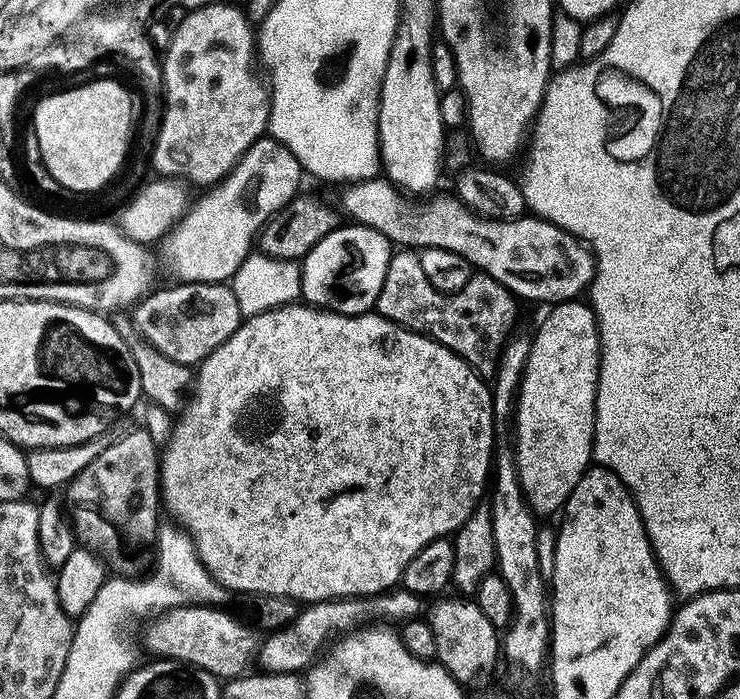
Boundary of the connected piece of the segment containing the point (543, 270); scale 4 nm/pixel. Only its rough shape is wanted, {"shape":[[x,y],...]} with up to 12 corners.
{"shape":[[357,183],[359,223],[454,250],[521,301],[577,299],[588,245],[535,214]]}

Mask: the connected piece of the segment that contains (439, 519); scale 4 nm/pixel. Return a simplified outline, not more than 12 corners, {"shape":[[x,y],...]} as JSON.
{"shape":[[249,315],[163,507],[233,593],[376,596],[481,503],[481,373]]}

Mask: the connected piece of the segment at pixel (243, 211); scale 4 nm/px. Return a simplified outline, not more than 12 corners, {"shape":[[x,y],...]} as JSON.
{"shape":[[257,139],[161,237],[181,283],[233,279],[303,168]]}

